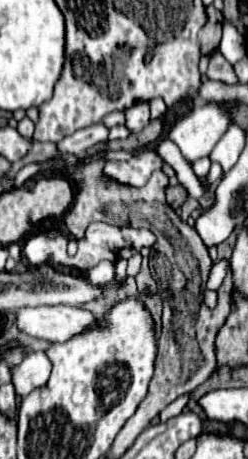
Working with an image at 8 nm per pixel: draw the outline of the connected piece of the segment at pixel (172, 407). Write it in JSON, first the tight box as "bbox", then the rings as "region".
{"bbox":[160,396,188,422],"region":[[[180,396],[180,398],[176,398],[172,404],[168,404],[168,406],[160,412],[160,422],[166,422],[168,418],[178,416],[178,414],[184,410],[186,402],[188,402],[188,396]]]}

